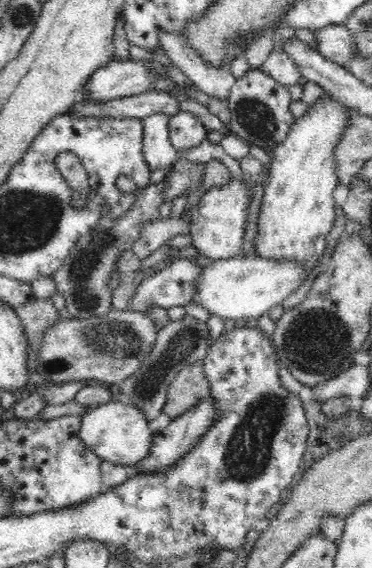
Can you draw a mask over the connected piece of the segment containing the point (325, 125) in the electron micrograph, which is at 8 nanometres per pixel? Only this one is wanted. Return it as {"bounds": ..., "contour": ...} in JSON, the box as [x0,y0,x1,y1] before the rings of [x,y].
{"bounds":[254,97,354,274],"contour":[[[333,97],[330,100],[322,98],[312,104],[312,108],[302,118],[294,120],[290,134],[282,144],[270,149],[271,166],[258,219],[258,232],[254,239],[256,255],[278,261],[296,259],[306,267],[308,274],[314,269],[318,258],[326,248],[326,236],[329,235],[336,220],[334,190],[339,184],[336,161],[334,161],[335,148],[345,132],[344,128],[348,126],[354,115],[350,108],[343,106]]]}

